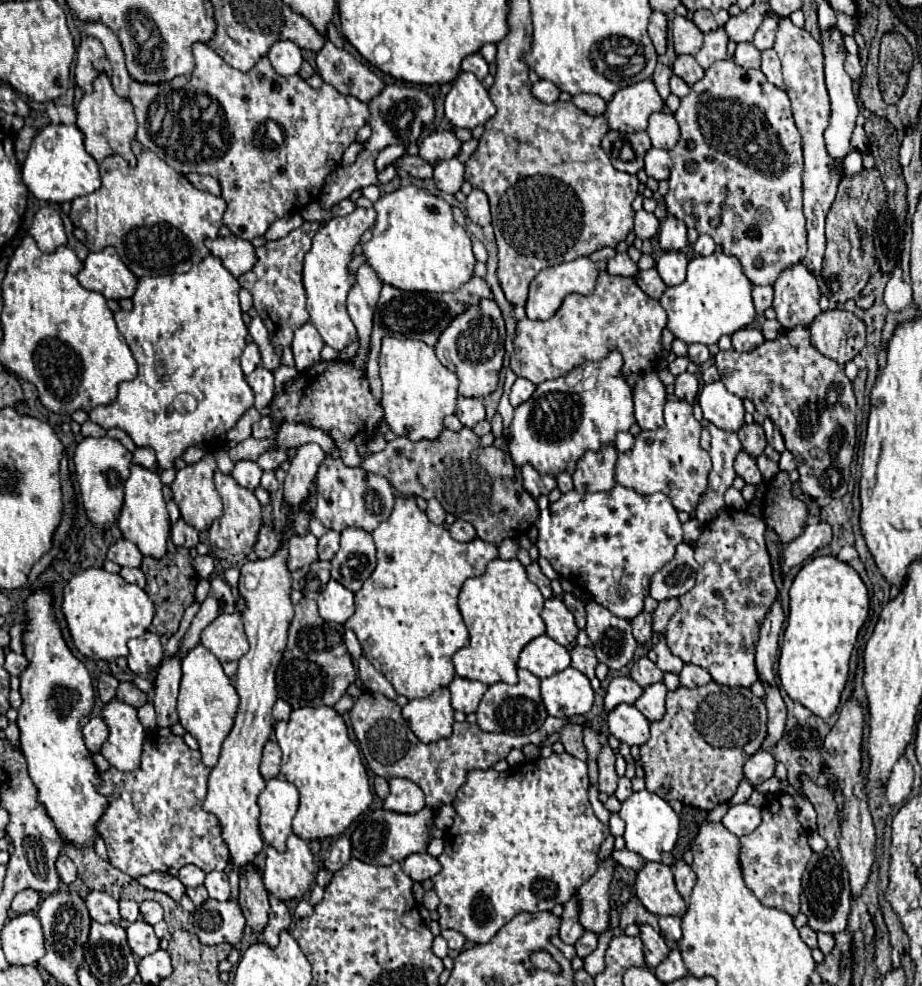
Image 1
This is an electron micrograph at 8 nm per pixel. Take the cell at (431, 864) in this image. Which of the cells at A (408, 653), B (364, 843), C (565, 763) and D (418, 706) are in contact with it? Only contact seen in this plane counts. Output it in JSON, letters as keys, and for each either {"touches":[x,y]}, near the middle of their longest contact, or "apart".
{"A":"apart","B":{"touches":[413,853]},"C":{"touches":[441,867]},"D":"apart"}

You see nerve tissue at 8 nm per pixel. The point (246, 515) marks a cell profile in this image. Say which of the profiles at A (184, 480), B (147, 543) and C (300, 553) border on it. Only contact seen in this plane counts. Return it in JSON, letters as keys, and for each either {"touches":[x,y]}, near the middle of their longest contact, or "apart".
{"A":{"touches":[220,500]},"B":"apart","C":"apart"}

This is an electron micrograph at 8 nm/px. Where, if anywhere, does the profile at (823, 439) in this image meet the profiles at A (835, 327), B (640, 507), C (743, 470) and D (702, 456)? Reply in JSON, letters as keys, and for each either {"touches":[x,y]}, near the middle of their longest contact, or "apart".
{"A":{"touches":[820,351]},"B":"apart","C":"apart","D":"apart"}

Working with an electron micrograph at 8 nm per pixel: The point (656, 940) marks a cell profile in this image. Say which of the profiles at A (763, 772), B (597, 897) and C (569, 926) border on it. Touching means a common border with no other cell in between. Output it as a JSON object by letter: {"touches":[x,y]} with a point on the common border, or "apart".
{"A":"apart","B":"apart","C":"apart"}

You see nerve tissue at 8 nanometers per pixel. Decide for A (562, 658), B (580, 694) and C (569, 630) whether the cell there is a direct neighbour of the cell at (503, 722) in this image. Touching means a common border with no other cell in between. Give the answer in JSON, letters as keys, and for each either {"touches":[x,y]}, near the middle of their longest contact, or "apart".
{"A":{"touches":[530,671]},"B":{"touches":[542,699]},"C":"apart"}

